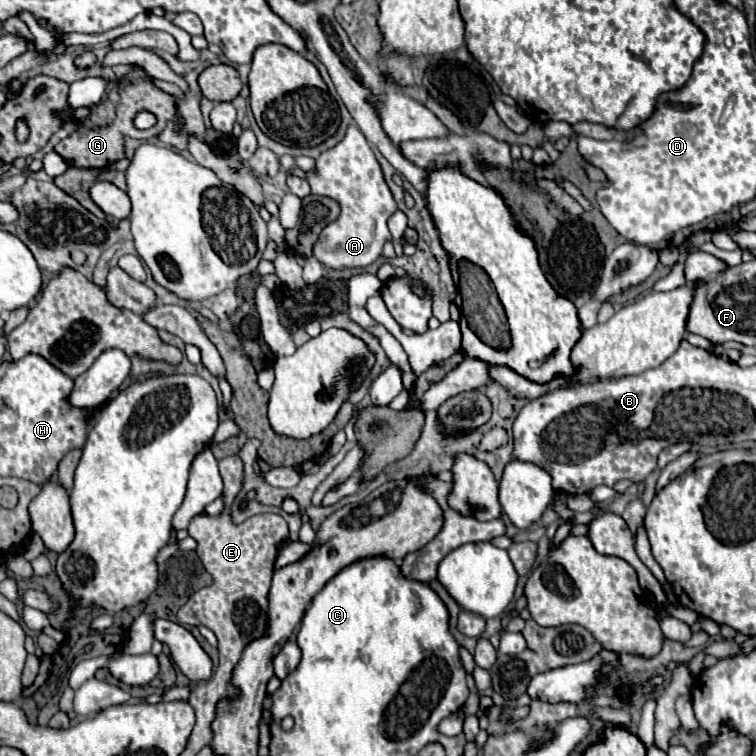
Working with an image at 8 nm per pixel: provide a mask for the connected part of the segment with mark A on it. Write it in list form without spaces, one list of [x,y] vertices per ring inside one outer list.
[[[348,125],[344,139],[316,159],[316,171],[304,173],[314,195],[326,195],[340,203],[340,217],[328,223],[314,243],[314,257],[328,269],[364,269],[380,255],[386,241],[392,241],[388,217],[398,209],[376,161],[376,155],[356,125]]]

